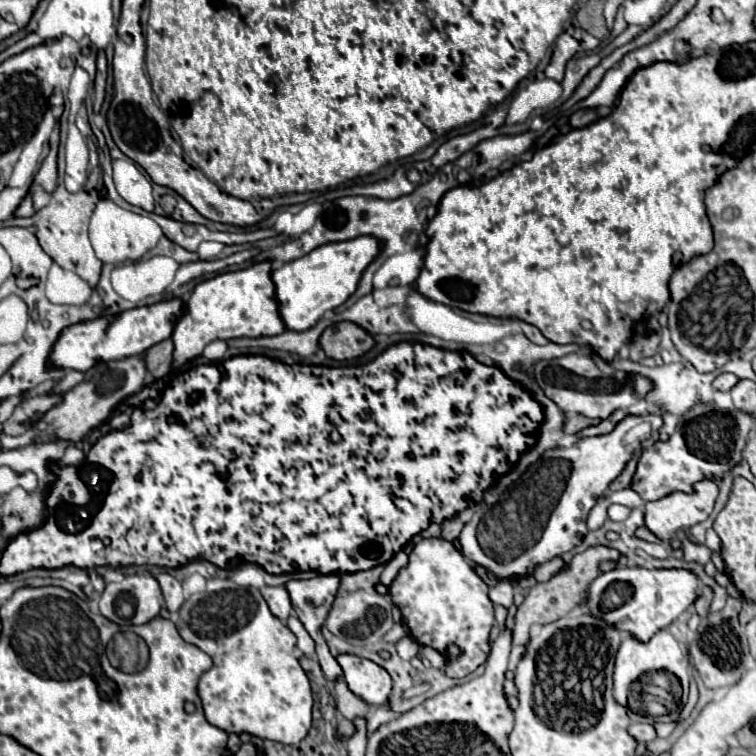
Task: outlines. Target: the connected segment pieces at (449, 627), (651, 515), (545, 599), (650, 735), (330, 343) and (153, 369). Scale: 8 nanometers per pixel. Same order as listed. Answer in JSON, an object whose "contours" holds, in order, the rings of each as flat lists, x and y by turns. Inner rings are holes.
{"contours":[[[423,539,409,555,409,565,399,571,389,587,395,605,401,607,405,627,419,643,427,643,437,651,445,651,449,643,457,643,463,655,447,663,449,677,465,677,485,663,489,653,489,629,495,621,493,605,487,597,489,587,471,569,467,559,445,539]],[[711,479,699,481,695,485,695,493,691,493,691,495,677,491,677,493,671,493,671,495,659,499,659,501,647,503,645,505,645,525,649,527,649,531,653,535,657,535,663,543,669,545,679,529,687,529,687,527,693,527,693,525,705,521,713,511,715,499,717,499,717,483,713,483]],[[593,545,589,549,585,549,583,553,573,555,573,559,569,563,565,563,563,569,559,569,549,581,545,583,537,583,535,587,531,587,531,591,527,593,525,601,519,605,517,613,515,613,515,627,513,627,513,643,515,645,525,645,529,639,529,627,539,623,551,623,559,617,569,615,571,611,579,609,585,605,585,601,589,601,589,585,599,577,599,563,613,559,617,561,621,557,621,553,613,547,605,547,605,545]],[[633,723,629,727,629,733,639,741,639,743,649,743,653,739,657,739,657,731,653,725,645,725,645,723]],[[349,321,337,323,321,335,321,347,327,353,327,357,337,361,347,361,365,355,369,349,373,349,375,339,373,335,365,333,359,325,353,325]],[[165,339,145,351,149,373,159,379,173,371,173,339]]]}

